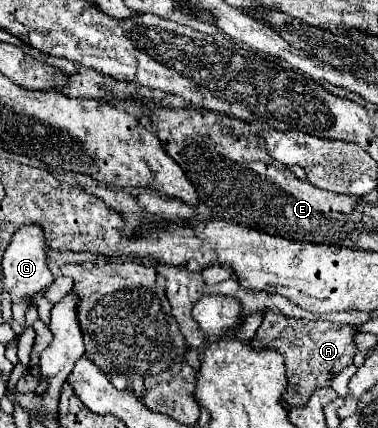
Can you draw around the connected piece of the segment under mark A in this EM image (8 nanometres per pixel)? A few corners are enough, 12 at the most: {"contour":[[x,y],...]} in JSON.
{"contour":[[265,312],[253,348],[285,356],[303,406],[353,364],[357,326]]}

